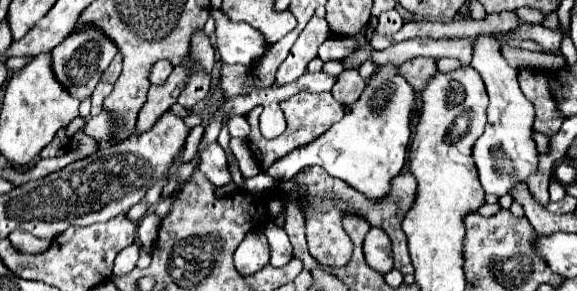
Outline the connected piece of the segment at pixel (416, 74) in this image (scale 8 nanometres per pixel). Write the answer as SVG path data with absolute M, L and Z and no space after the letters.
M421 57L409 59L401 65L399 73L407 77L407 81L413 85L417 93L421 93L423 87L429 83L429 79L437 75L437 59L421 59Z

